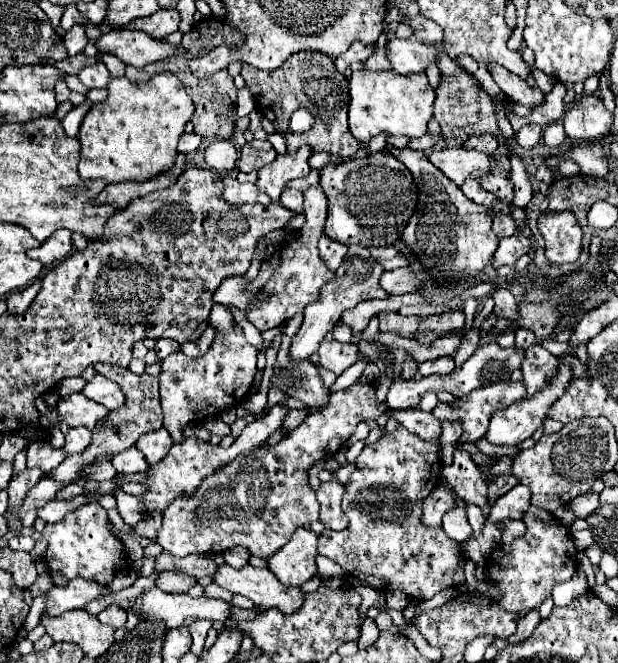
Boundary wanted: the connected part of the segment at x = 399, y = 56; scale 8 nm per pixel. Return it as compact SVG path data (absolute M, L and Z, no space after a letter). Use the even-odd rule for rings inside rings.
M394 37L386 45L386 59L390 61L392 69L398 73L412 73L424 71L428 63L434 63L436 49L432 47L416 47L416 39L400 39Z

